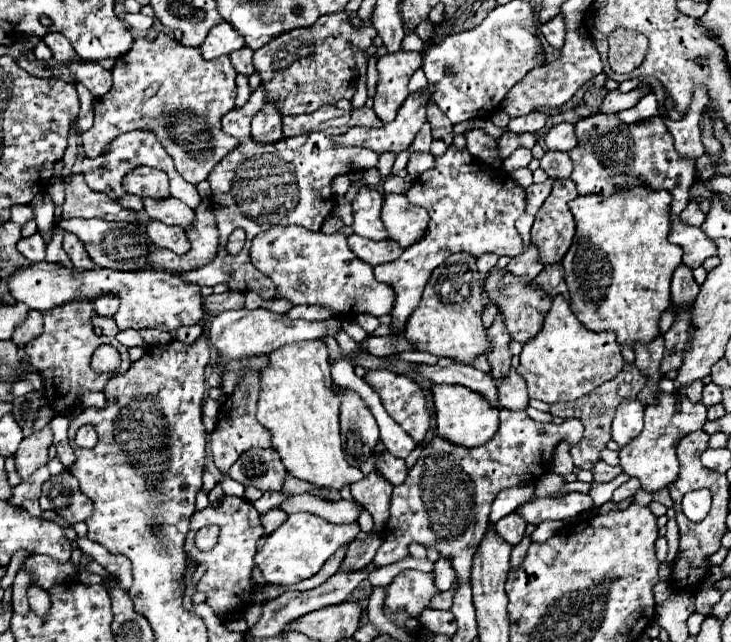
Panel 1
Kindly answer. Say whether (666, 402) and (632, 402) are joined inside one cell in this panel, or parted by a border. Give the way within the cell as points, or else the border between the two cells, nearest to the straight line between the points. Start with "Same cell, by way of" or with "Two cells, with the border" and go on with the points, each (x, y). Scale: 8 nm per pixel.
Two cells, with the border (621, 447), (630, 443), (641, 433), (644, 427), (644, 410), (646, 406)

